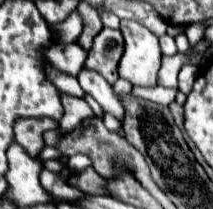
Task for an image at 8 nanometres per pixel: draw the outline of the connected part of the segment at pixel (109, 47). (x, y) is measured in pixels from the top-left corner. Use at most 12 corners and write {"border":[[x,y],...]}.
{"border":[[103,28],[85,68],[115,84],[125,50],[121,30]]}

